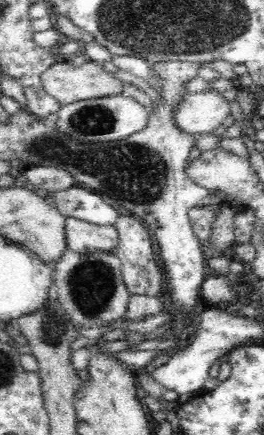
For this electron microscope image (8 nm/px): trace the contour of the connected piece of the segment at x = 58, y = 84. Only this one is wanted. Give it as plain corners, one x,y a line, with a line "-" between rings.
58,61
41,76
43,89
60,102
61,106
77,101
120,95
123,82
95,61
81,65

